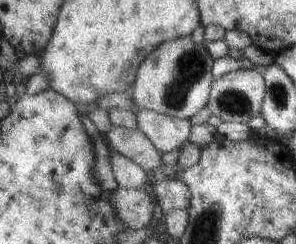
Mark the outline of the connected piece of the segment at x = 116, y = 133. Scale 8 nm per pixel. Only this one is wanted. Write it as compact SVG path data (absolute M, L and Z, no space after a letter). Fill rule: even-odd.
M113 125L106 140L114 152L136 161L150 174L156 168L162 168L162 153L139 128L132 130Z

